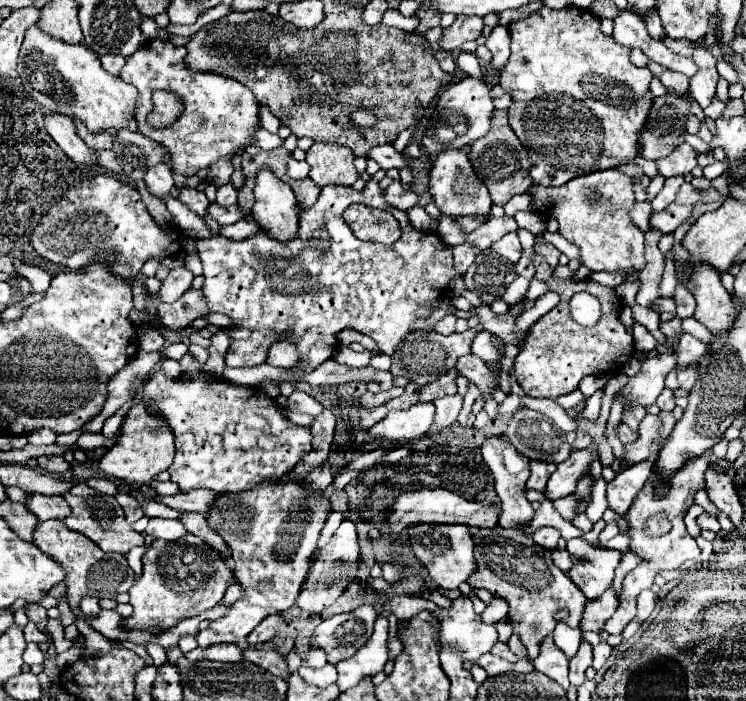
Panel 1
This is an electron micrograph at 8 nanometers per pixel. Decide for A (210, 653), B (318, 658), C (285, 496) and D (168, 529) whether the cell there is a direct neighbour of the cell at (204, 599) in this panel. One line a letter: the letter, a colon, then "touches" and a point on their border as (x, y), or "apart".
A: apart
B: apart
C: touches (231, 570)
D: touches (170, 541)

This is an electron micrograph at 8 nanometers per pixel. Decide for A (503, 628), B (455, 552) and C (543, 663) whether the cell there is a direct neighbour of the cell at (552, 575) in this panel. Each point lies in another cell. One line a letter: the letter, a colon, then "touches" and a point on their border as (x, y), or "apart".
A: touches (511, 623)
B: touches (473, 555)
C: touches (540, 645)

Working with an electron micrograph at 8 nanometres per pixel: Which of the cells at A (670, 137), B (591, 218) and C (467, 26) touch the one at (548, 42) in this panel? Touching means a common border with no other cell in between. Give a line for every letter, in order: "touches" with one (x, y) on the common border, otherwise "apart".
A: touches (643, 126)
B: touches (572, 178)
C: apart

